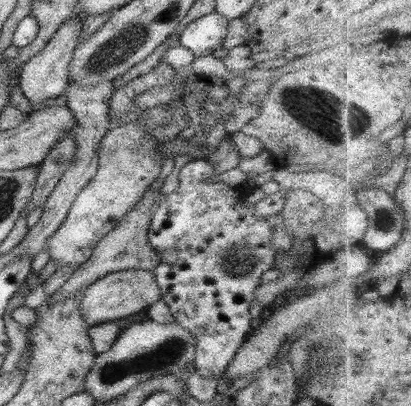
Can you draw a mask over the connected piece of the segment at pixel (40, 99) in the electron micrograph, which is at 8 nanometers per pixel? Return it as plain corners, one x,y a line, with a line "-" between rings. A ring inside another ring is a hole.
69,18
65,24
61,24
51,36
51,40
48,40
45,48
37,52
33,58
29,58
22,67
20,87
25,98
29,100
32,111
41,109
45,100
56,99
57,96
67,91
70,85
71,58
78,46
83,21
85,21
83,18

